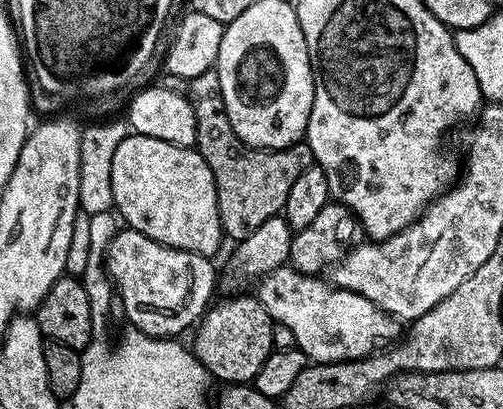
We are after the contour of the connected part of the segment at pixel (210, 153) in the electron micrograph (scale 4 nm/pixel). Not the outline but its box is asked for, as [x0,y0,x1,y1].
[181,70,315,242]

